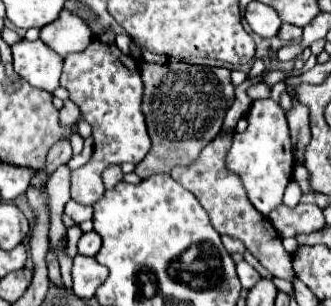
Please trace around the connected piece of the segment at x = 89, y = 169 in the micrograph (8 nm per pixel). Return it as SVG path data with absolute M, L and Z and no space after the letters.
M101 34L81 54L65 58L61 86L69 90L69 98L81 108L81 116L93 126L93 156L85 166L71 174L71 198L79 204L93 206L97 202L95 198L103 196L103 190L99 190L99 184L103 184L101 172L111 164L139 164L151 148L145 116L141 112L143 84L139 66L133 56L123 54L115 46L115 34Z

